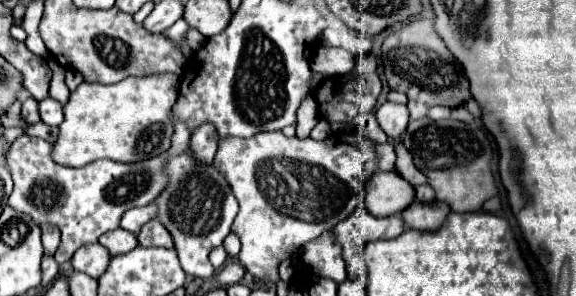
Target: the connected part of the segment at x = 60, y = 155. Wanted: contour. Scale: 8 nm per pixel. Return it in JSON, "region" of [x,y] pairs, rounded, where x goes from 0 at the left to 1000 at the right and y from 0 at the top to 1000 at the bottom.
{"region":[[[281,247],[260,260],[222,260],[198,287],[142,280],[111,355],[104,463],[90,483],[87,530],[101,557],[142,564],[167,537],[208,551],[274,530],[295,497],[302,422],[292,395],[309,328],[309,253]]]}

